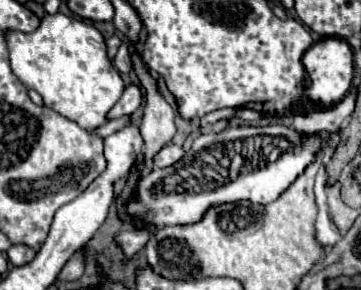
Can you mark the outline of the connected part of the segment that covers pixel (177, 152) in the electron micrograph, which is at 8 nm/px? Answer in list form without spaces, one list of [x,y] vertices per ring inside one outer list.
[[[167,145],[167,147],[163,147],[155,155],[155,167],[169,167],[169,165],[177,163],[183,155],[185,155],[183,147],[179,147],[179,145]]]

